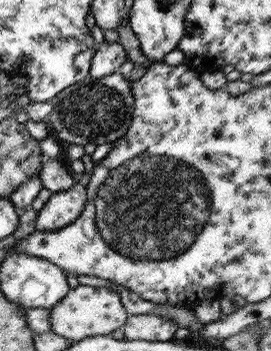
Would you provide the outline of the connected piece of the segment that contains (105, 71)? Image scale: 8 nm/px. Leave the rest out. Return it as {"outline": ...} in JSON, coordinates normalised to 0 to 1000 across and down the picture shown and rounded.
{"outline":[[[384,111],[373,134],[354,137],[351,157],[336,165],[328,219],[351,228],[439,205],[465,157],[439,117],[395,120]]]}

